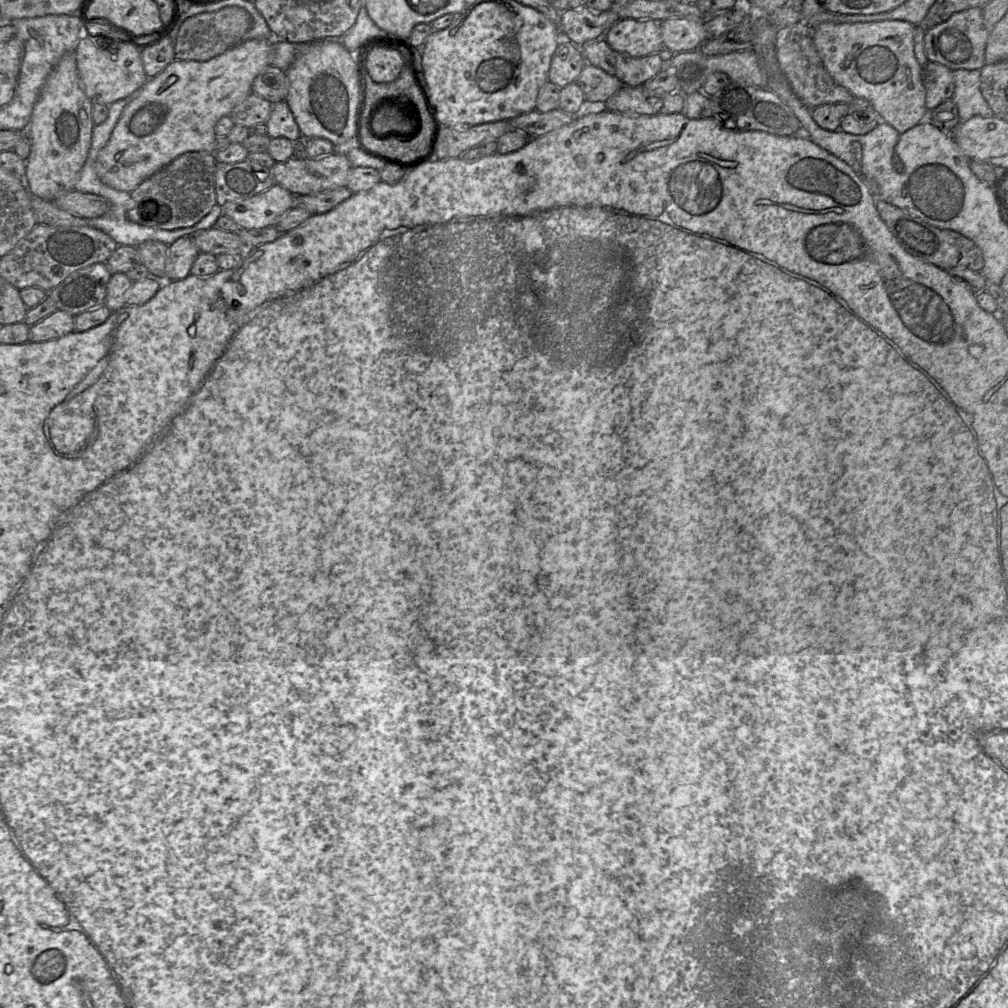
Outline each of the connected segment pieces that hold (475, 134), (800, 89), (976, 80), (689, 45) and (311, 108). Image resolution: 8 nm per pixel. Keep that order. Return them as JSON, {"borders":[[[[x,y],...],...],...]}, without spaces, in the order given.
{"borders":[[[[506,120],[479,124],[466,130],[440,126],[434,146],[434,158],[447,160],[460,157],[466,150],[486,141],[497,141],[502,135],[512,130],[514,129]]],[[[802,21],[780,29],[776,36],[776,55],[793,93],[809,109],[823,104],[849,105],[853,101],[852,93],[839,85],[826,69],[814,44],[814,27]]],[[[980,70],[953,71],[954,93],[952,100],[958,108],[959,123],[973,116],[992,117],[994,112],[980,90]]],[[[670,18],[662,21],[664,48],[673,53],[698,49],[707,40],[704,23],[700,18]]],[[[322,39],[297,44],[303,45],[299,47],[297,56],[286,70],[289,90],[285,102],[293,113],[301,135],[328,139],[335,146],[335,151],[345,154],[345,148],[353,144],[355,116],[362,106],[362,88],[358,81],[354,52],[347,50],[337,40]]]]}

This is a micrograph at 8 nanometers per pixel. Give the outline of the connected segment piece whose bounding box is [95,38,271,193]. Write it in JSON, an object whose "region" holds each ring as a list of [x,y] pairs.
{"region":[[[248,39],[207,61],[175,59],[154,78],[149,78],[140,93],[124,108],[110,139],[95,163],[99,179],[116,190],[131,193],[144,180],[185,152],[215,151],[215,125],[252,93],[255,77],[269,65],[271,40]]]}

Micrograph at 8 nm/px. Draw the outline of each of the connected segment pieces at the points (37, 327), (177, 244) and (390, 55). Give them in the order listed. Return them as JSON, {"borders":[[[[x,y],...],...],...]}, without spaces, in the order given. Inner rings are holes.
{"borders":[[[[57,310],[45,319],[30,326],[29,341],[45,342],[61,338],[74,331],[75,316]]],[[[192,236],[180,237],[169,245],[164,281],[181,280],[189,276],[199,253]]],[[[374,47],[368,51],[366,72],[376,83],[395,81],[404,66],[397,51]]]]}

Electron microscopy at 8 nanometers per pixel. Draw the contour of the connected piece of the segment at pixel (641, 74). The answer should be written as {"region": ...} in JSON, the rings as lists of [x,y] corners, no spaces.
{"region":[[[616,53],[615,76],[626,86],[641,86],[664,69],[659,53],[644,57],[632,57]]]}

